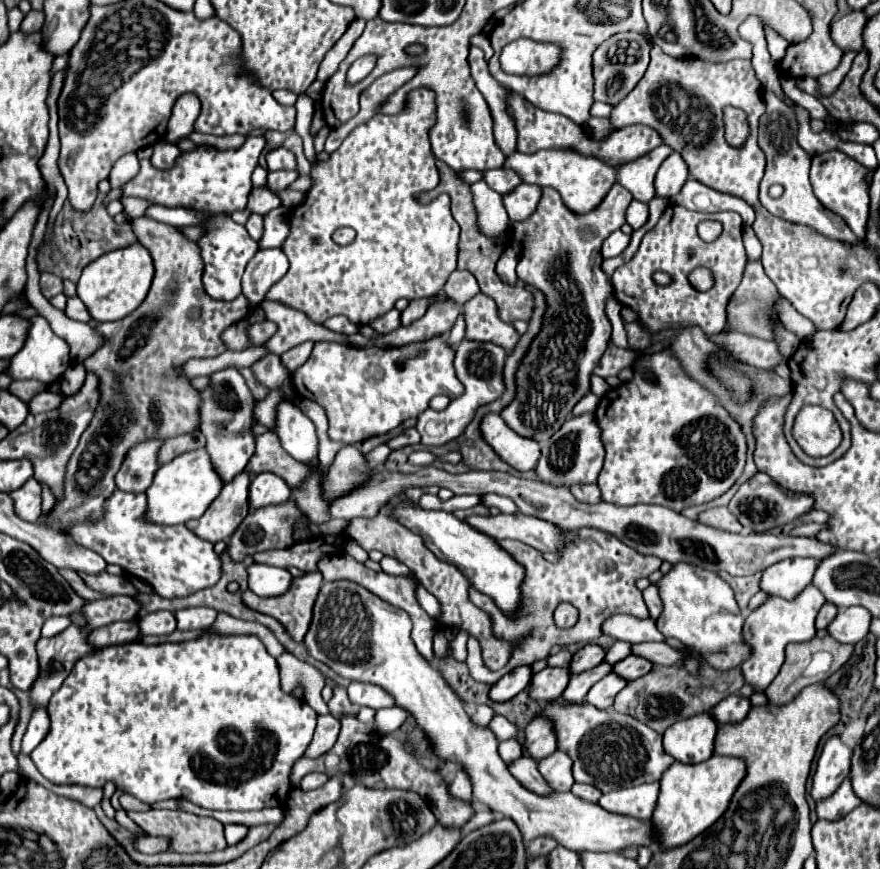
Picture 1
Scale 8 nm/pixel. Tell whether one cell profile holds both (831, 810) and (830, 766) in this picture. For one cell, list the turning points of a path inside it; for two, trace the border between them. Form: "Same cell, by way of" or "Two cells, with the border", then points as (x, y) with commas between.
Two cells, with the border (817, 802), (834, 794), (835, 789), (850, 776)

